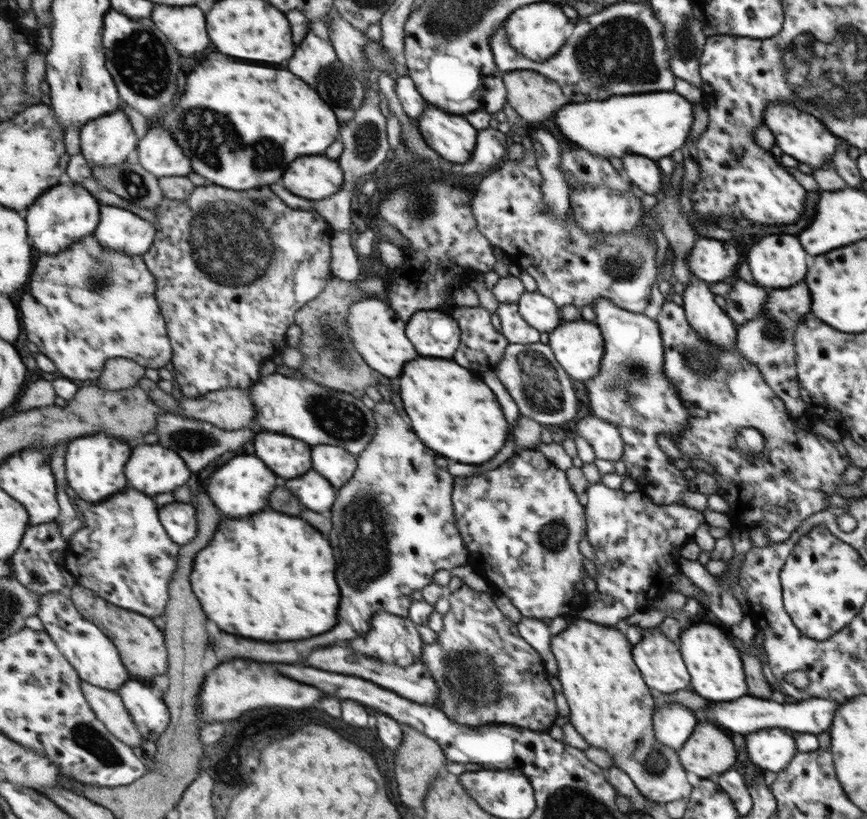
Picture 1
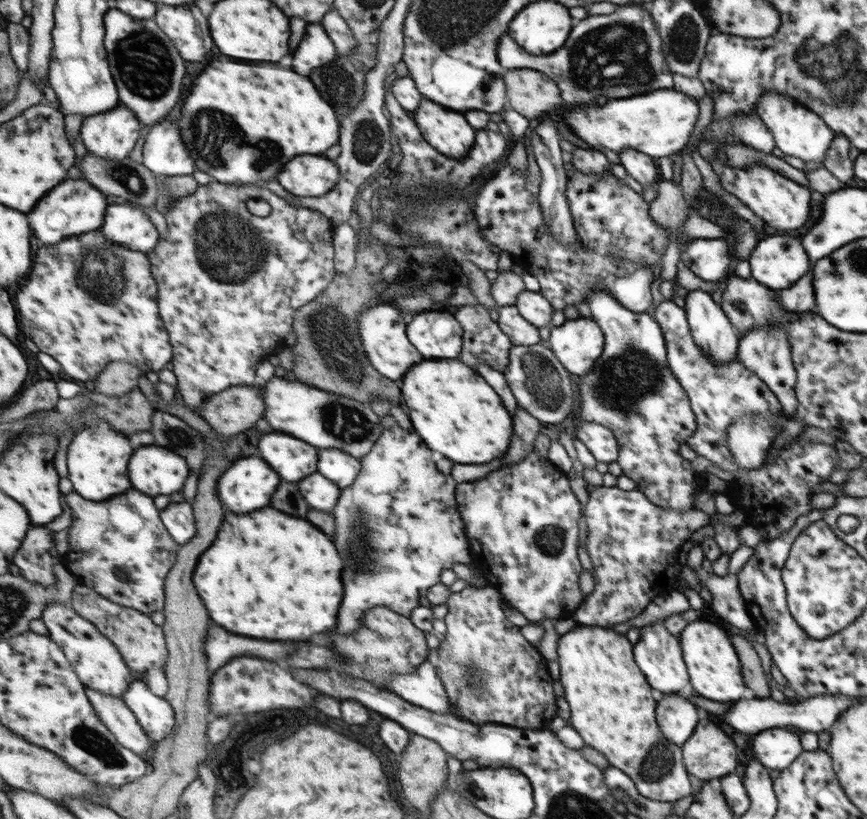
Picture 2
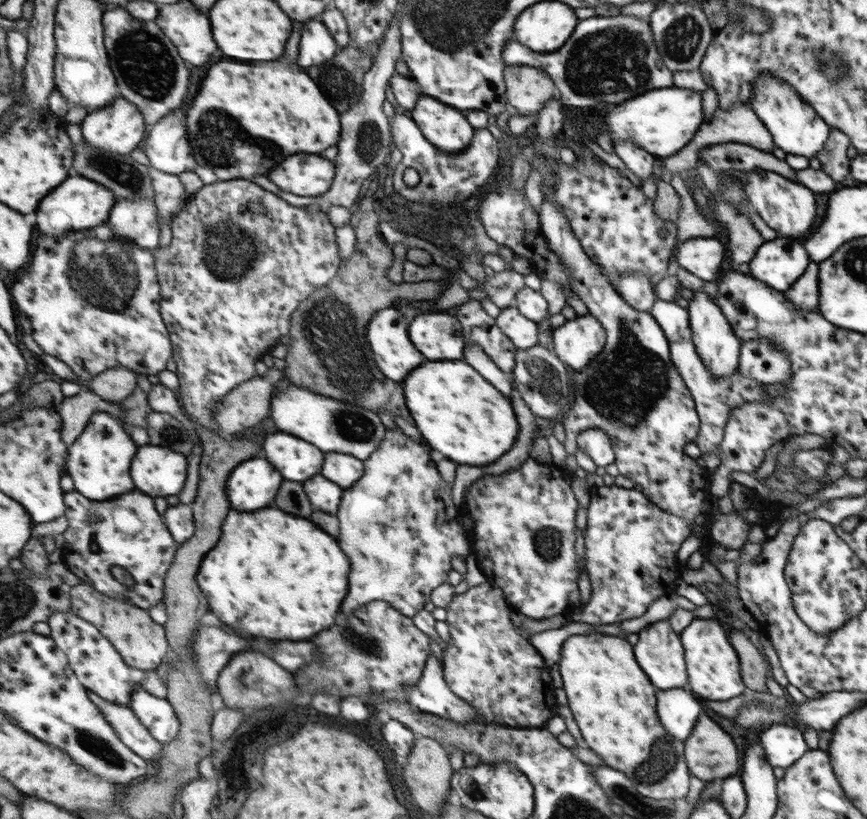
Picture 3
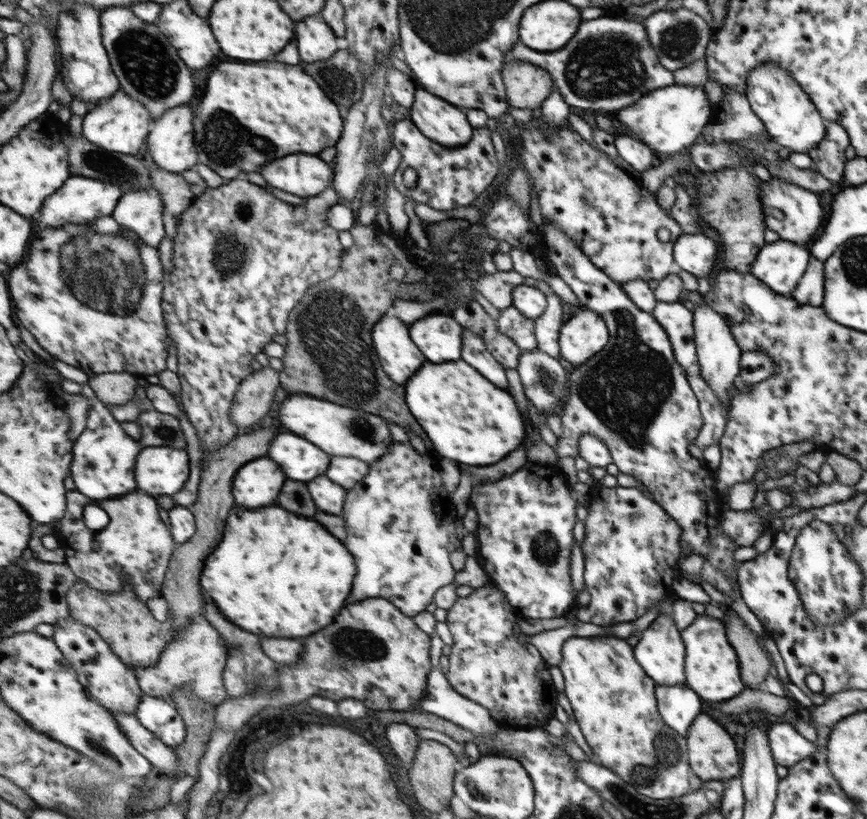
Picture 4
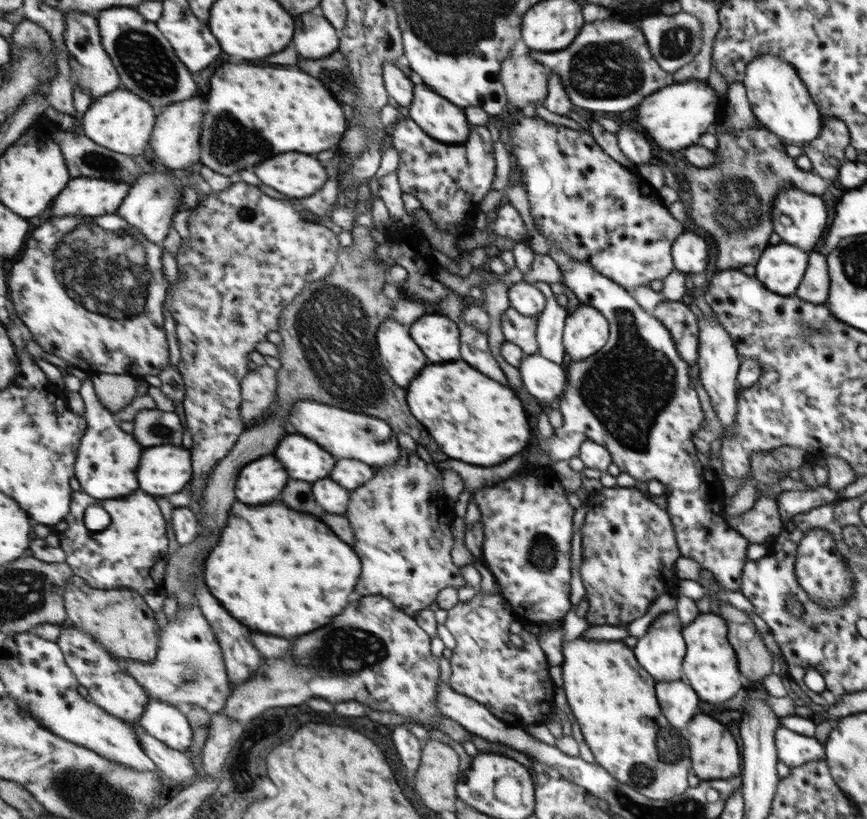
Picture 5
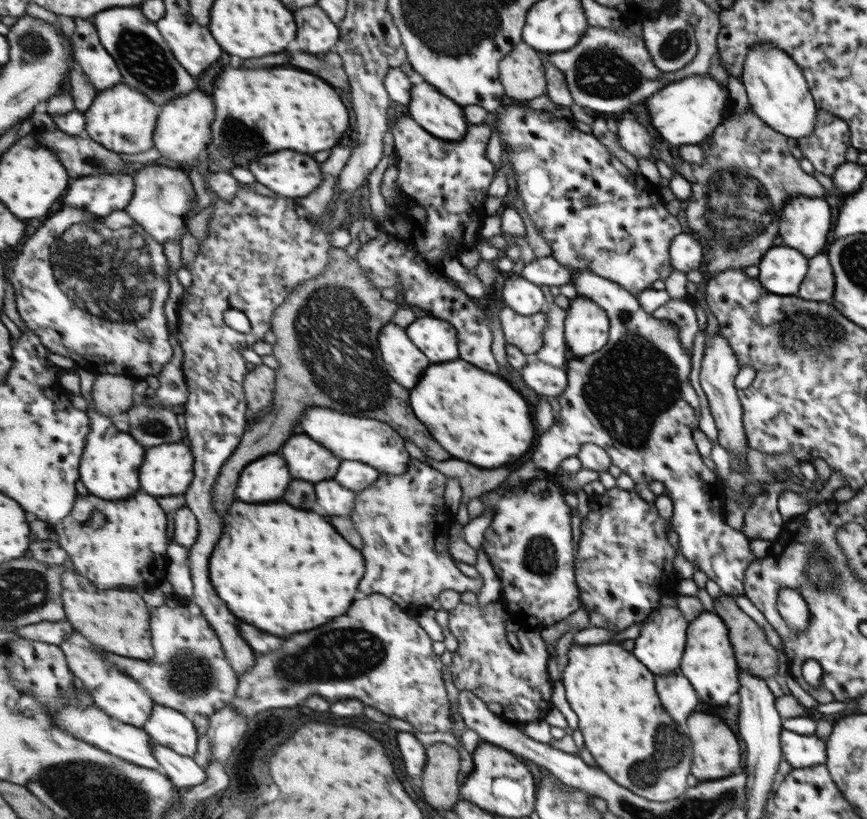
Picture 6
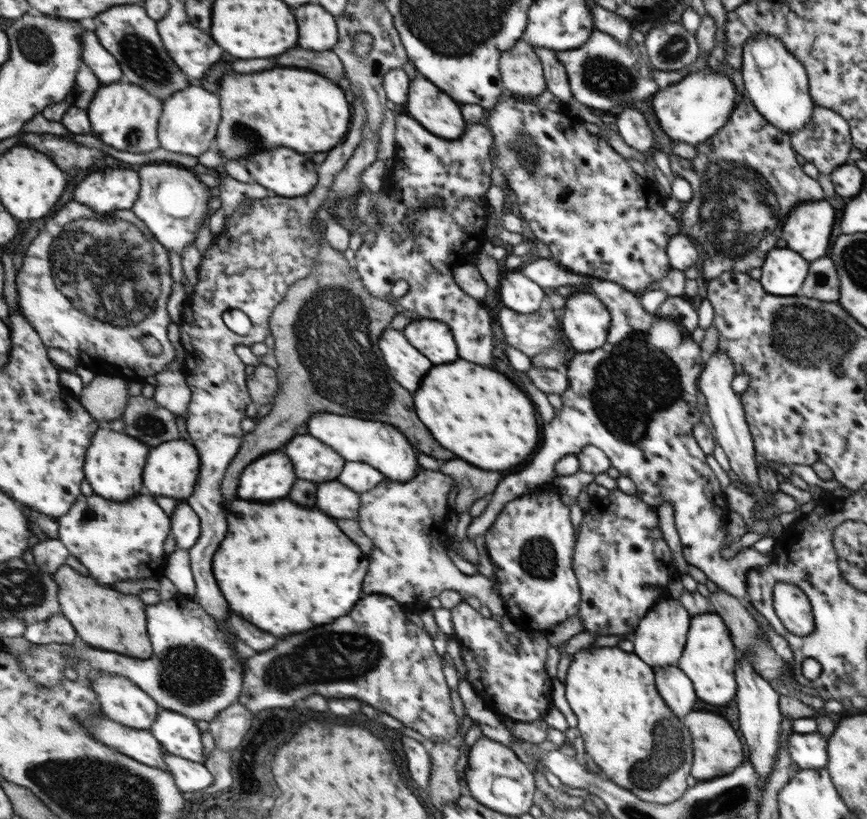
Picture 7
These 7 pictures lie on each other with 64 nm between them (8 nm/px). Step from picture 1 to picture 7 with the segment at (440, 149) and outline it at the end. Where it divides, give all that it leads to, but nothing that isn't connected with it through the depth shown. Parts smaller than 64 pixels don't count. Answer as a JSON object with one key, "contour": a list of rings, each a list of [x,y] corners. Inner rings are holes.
{"contour":[[[413,78],[409,82],[407,104],[403,110],[431,134],[445,140],[457,140],[467,130],[461,106],[427,78]]]}

